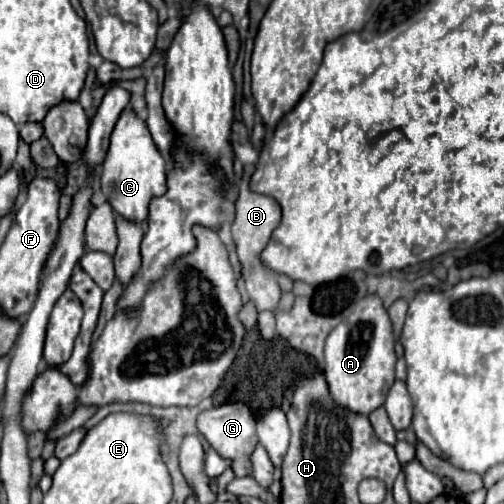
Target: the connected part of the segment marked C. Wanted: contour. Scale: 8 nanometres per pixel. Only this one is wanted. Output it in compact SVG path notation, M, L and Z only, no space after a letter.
M125 108L123 112L125 114L121 114L111 134L111 146L99 174L99 184L115 214L123 216L129 222L141 224L149 216L151 198L163 196L167 192L167 164L155 148L145 122L131 108Z

